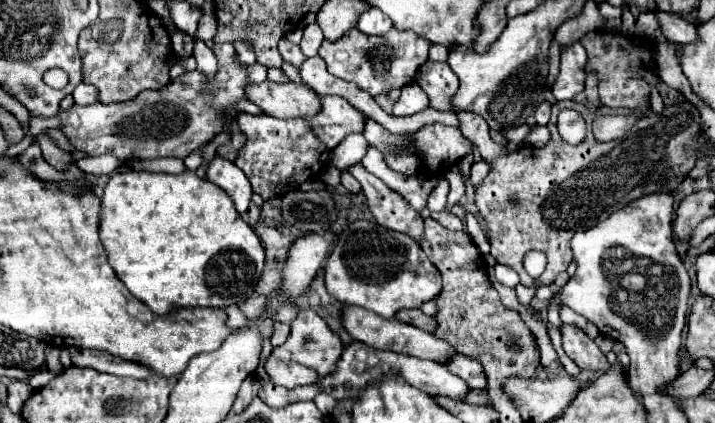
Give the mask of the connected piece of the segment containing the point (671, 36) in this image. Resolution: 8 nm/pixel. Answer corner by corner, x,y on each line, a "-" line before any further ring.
656,10
656,14
660,20
660,28
670,42
682,42
682,44
696,44
698,42
698,30
694,28
692,22
686,22
678,16
670,16
660,10

